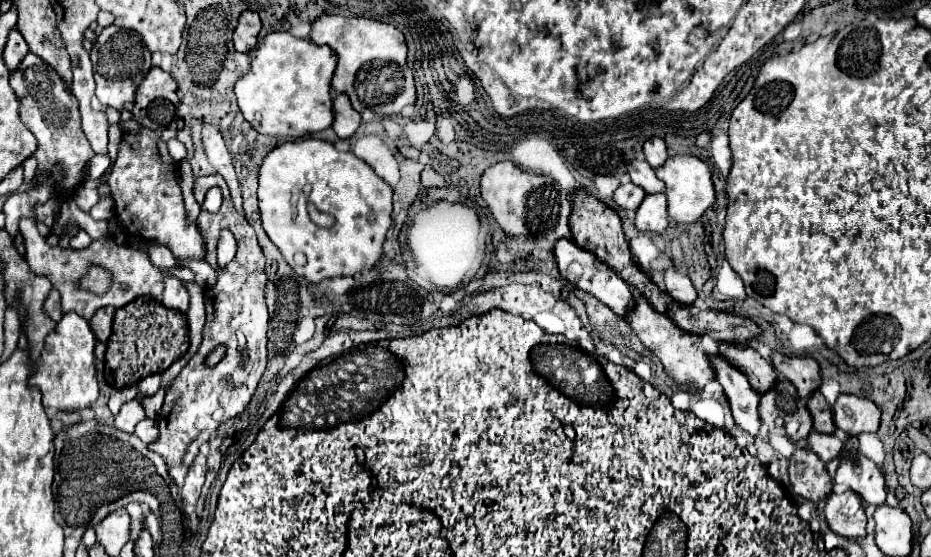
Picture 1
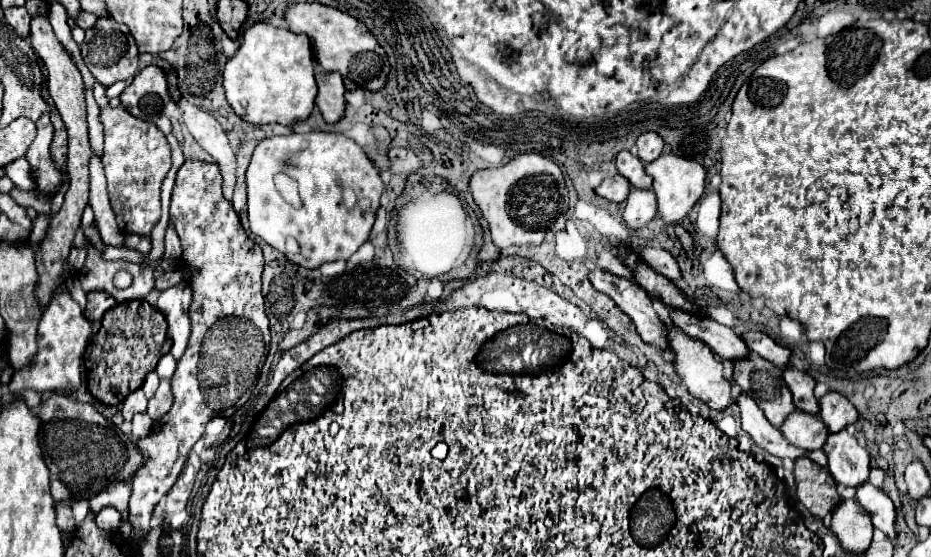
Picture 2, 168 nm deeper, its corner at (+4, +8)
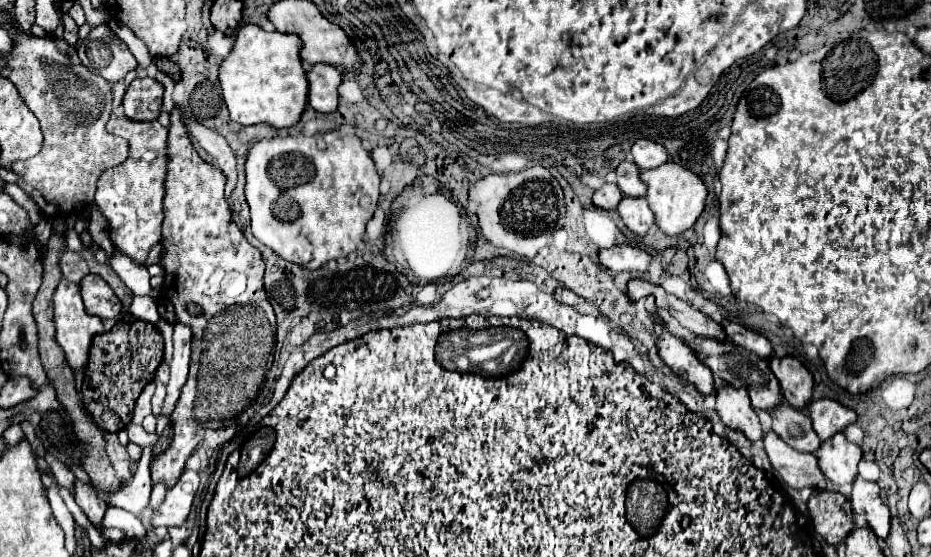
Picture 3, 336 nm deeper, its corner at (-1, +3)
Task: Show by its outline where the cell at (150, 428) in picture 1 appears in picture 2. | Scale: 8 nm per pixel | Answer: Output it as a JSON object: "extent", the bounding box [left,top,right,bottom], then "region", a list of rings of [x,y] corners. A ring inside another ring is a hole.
{"extent":[132,413,154,437],"region":[[[138,413],[138,415],[134,415],[134,419],[132,419],[134,435],[138,435],[138,437],[148,435],[148,433],[152,431],[152,423],[154,423],[154,421],[152,421],[146,413]]]}

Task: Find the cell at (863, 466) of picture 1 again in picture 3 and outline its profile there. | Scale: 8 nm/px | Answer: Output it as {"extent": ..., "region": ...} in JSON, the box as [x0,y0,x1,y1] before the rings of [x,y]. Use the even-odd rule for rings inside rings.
{"extent":[815,434,863,486],"region":[[[835,434],[825,440],[815,452],[821,472],[837,486],[853,484],[857,478],[857,464],[863,458],[863,452],[857,444],[849,442],[845,434]]]}

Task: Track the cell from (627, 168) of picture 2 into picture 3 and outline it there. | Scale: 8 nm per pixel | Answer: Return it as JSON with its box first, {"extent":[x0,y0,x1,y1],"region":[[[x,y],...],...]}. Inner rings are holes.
{"extent":[617,160,647,196],"region":[[[625,160],[619,164],[617,168],[617,186],[621,188],[621,192],[625,196],[645,196],[647,194],[647,186],[645,182],[639,178],[641,170],[635,162]]]}

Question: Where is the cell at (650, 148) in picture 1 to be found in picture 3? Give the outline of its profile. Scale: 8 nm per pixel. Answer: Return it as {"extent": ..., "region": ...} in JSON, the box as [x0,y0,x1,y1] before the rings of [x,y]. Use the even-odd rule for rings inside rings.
{"extent":[633,138,667,170],"region":[[[639,138],[633,148],[633,158],[635,158],[635,164],[641,168],[641,170],[649,170],[649,168],[657,168],[661,166],[663,162],[667,162],[667,150],[663,144],[657,144],[653,140],[647,140],[647,138]]]}

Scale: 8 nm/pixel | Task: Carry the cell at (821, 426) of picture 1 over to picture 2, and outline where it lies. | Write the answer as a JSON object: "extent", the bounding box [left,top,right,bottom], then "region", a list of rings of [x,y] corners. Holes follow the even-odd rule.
{"extent":[782,365,818,415],"region":[[[786,365],[782,377],[784,377],[788,389],[792,391],[796,409],[800,409],[804,413],[810,413],[810,415],[816,415],[818,413],[818,401],[814,397],[814,385],[816,385],[814,379],[808,373],[798,371],[792,365]]]}

